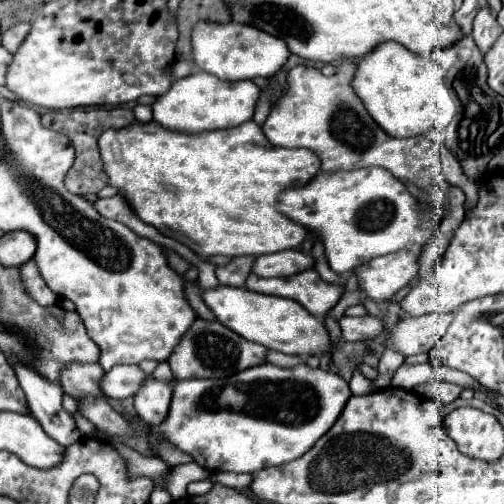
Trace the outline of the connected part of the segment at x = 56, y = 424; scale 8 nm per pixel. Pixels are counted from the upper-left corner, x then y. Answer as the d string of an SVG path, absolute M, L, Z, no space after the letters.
M15 366L17 380L27 396L31 414L39 420L43 430L61 446L71 446L81 438L73 416L61 406L63 388L41 378L27 366Z

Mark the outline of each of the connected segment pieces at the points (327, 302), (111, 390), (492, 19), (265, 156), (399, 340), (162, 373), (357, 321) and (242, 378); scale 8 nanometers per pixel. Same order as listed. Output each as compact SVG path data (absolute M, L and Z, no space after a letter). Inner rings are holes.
M317 270L299 272L287 278L261 278L257 274L249 274L245 280L245 288L259 294L291 298L317 318L323 318L343 294L341 286L325 284L319 278Z
M115 366L101 380L101 390L107 398L131 398L139 392L147 374L139 366Z
M483 8L473 22L473 40L479 46L481 54L487 54L489 48L495 44L495 40L503 34L503 28L497 22L497 16L491 16L491 12L487 12L487 8Z
M247 120L243 126L231 130L215 130L199 136L167 132L167 128L155 122L133 122L121 130L105 130L99 138L99 148L109 176L109 186L117 186L121 190L135 214L155 228L167 226L185 234L201 246L201 256L221 254L233 258L247 254L273 254L299 248L309 234L301 224L289 220L281 212L279 202L285 190L311 182L321 168L321 160L309 148L273 146L255 120Z
M453 312L403 318L393 328L387 346L393 346L403 356L431 352L431 348L435 348L435 344L443 338L451 322L453 322Z
M167 361L160 362L157 368L155 369L153 375L155 378L168 383L173 383L174 381L171 368Z
M343 316L339 320L343 340L347 342L357 342L357 340L371 340L377 338L385 330L385 322L377 316L361 316L361 318L347 318Z
M259 364L251 366L243 372L237 372L229 376L225 382L221 380L183 380L175 382L173 388L173 400L167 414L167 420L151 432L167 436L171 444L179 446L183 452L191 454L193 460L207 468L209 472L259 472L267 466L281 466L285 462L291 462L299 456L303 456L307 450L313 448L313 444L335 424L339 414L343 412L347 400L351 398L349 384L333 374L325 372L321 368L309 368L307 364L297 364L293 368L279 368L275 364ZM223 384L231 384L237 392L237 406L221 404L219 394Z

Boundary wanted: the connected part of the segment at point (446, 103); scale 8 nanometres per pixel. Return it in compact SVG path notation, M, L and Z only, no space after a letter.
M395 42L379 44L371 56L357 64L353 88L373 120L393 138L427 136L435 128L447 128L461 112L461 100L447 88L443 70L431 58L415 56Z

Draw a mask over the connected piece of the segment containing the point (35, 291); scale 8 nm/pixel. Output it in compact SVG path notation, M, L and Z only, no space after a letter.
M29 260L21 266L21 276L23 276L23 284L25 284L25 288L33 300L37 300L43 306L57 304L57 294L51 292L51 288L47 288L45 280L39 274L35 260Z

